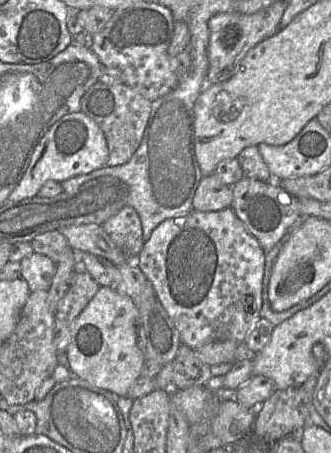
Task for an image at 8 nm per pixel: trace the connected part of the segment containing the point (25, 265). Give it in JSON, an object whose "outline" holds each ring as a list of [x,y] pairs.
{"outline":[[[33,252],[21,261],[21,277],[27,282],[30,292],[48,291],[56,272],[56,263],[46,255]]]}

